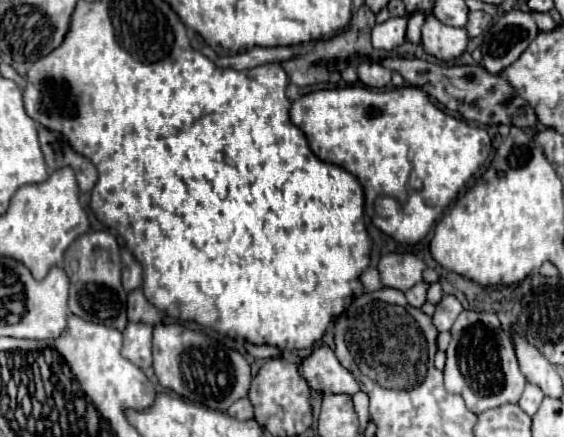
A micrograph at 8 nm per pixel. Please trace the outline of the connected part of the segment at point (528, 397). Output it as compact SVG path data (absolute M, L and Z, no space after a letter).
M528 382L526 388L524 388L524 394L522 394L522 398L520 398L518 404L522 406L522 410L526 410L526 414L534 416L536 410L538 410L538 406L540 406L540 402L542 402L542 398L544 398L542 388Z

